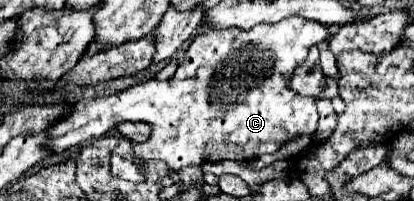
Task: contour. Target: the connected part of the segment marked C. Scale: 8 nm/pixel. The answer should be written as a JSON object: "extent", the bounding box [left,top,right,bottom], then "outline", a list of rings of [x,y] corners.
{"extent":[50,16,328,172],"outline":[[[290,16],[276,24],[258,24],[250,30],[208,30],[206,34],[200,34],[192,40],[184,60],[178,66],[178,72],[170,80],[148,80],[108,98],[90,98],[74,104],[72,114],[50,128],[52,152],[62,154],[76,144],[100,138],[104,132],[124,120],[146,122],[152,126],[150,138],[146,142],[133,143],[135,156],[143,160],[166,162],[168,168],[176,172],[182,170],[182,166],[220,160],[248,162],[254,156],[276,152],[288,140],[302,134],[314,134],[318,128],[316,98],[296,94],[288,88],[288,82],[292,70],[306,60],[308,48],[324,42],[328,34],[328,26],[300,16]]]}

